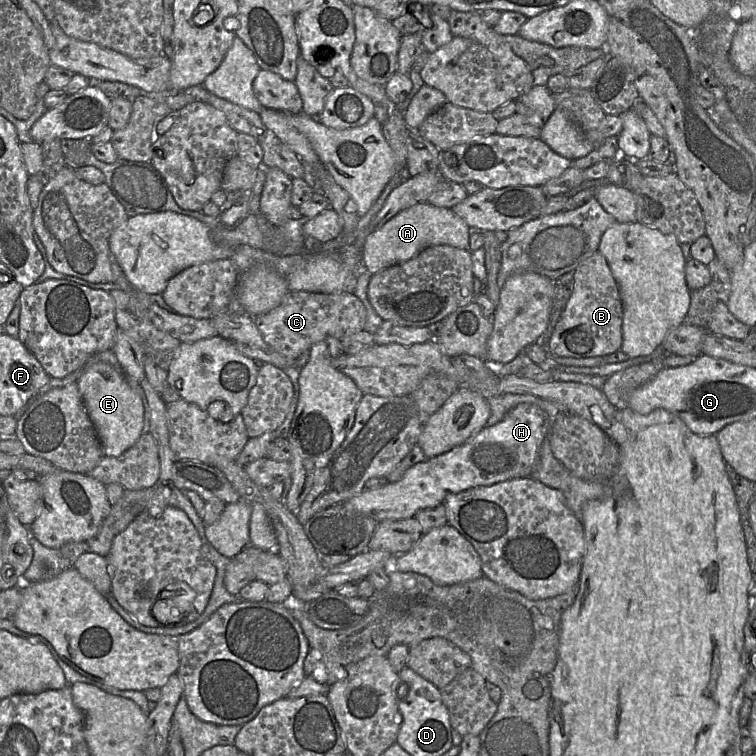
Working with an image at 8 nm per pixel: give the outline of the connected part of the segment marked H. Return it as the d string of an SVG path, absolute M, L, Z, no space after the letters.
M520 403L508 411L500 422L485 426L464 444L414 465L399 481L388 482L375 490L365 489L344 503L378 523L414 517L423 509L443 504L449 494L529 477L537 465L542 443L549 433L550 422L546 413L537 405Z

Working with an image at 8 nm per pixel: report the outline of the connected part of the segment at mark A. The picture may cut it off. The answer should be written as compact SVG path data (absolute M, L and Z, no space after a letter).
M418 203L393 216L370 233L363 246L363 263L373 275L389 266L408 261L430 246L449 245L469 250L470 228L451 208Z

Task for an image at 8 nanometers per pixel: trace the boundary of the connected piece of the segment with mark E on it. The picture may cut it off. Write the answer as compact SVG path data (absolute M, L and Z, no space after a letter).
M104 362L92 364L78 379L78 391L101 443L104 456L119 456L143 433L144 408L140 395L123 372Z

